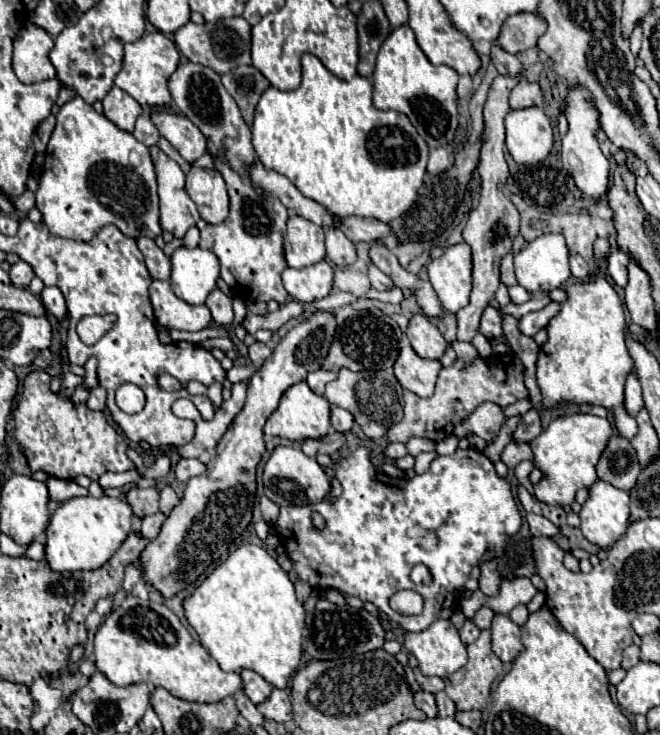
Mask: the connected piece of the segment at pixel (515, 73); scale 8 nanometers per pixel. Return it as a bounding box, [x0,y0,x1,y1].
[489,45,523,77]

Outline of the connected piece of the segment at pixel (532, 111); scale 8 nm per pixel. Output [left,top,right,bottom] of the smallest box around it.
[505,107,553,163]

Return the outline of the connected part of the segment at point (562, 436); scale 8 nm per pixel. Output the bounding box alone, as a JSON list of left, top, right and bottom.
[531,415,613,507]

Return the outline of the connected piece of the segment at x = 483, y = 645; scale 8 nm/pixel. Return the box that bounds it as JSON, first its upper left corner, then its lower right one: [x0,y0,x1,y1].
[445,631,503,711]

